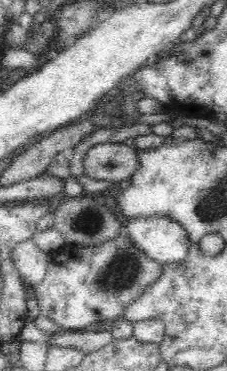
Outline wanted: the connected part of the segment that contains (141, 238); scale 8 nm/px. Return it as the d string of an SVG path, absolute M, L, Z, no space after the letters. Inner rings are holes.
M167 216L135 218L128 221L126 229L134 247L161 265L179 264L187 256L188 234Z

